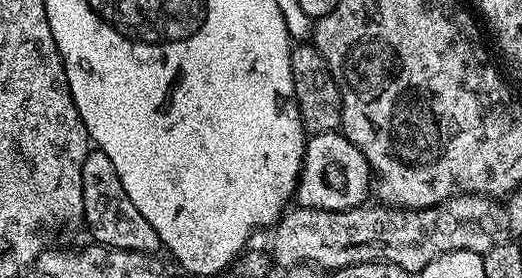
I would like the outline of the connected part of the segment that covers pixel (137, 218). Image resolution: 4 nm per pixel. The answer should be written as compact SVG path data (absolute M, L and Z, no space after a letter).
M93 148L86 155L86 163L82 163L82 203L82 221L83 224L88 224L88 229L92 232L91 240L95 244L149 255L161 248L158 231L154 231L154 227L146 223L146 215L142 215L142 211L138 211L134 203L130 203L130 195L126 195L126 187L122 187L122 179L118 179L114 163L110 163L110 158L98 148Z

